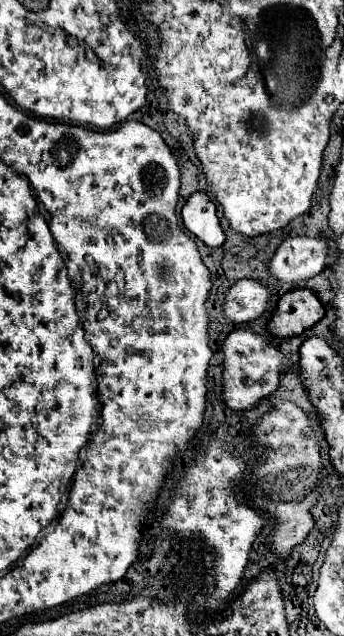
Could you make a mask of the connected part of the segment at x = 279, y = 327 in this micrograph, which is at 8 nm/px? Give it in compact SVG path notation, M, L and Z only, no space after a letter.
M298 287L280 297L268 329L276 337L292 337L316 325L322 317L324 305L316 293L308 287Z

